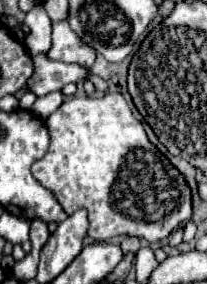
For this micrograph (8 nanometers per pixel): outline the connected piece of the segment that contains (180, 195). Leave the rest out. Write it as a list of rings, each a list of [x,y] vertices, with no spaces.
[[[105,94],[103,98],[69,98],[61,104],[61,110],[53,112],[45,126],[49,130],[49,152],[45,158],[33,164],[33,176],[61,202],[67,214],[79,208],[89,212],[89,236],[95,242],[103,242],[113,236],[137,236],[147,242],[159,242],[167,238],[179,224],[191,220],[191,192],[183,176],[171,162],[149,142],[143,124],[133,116],[121,94]]]

